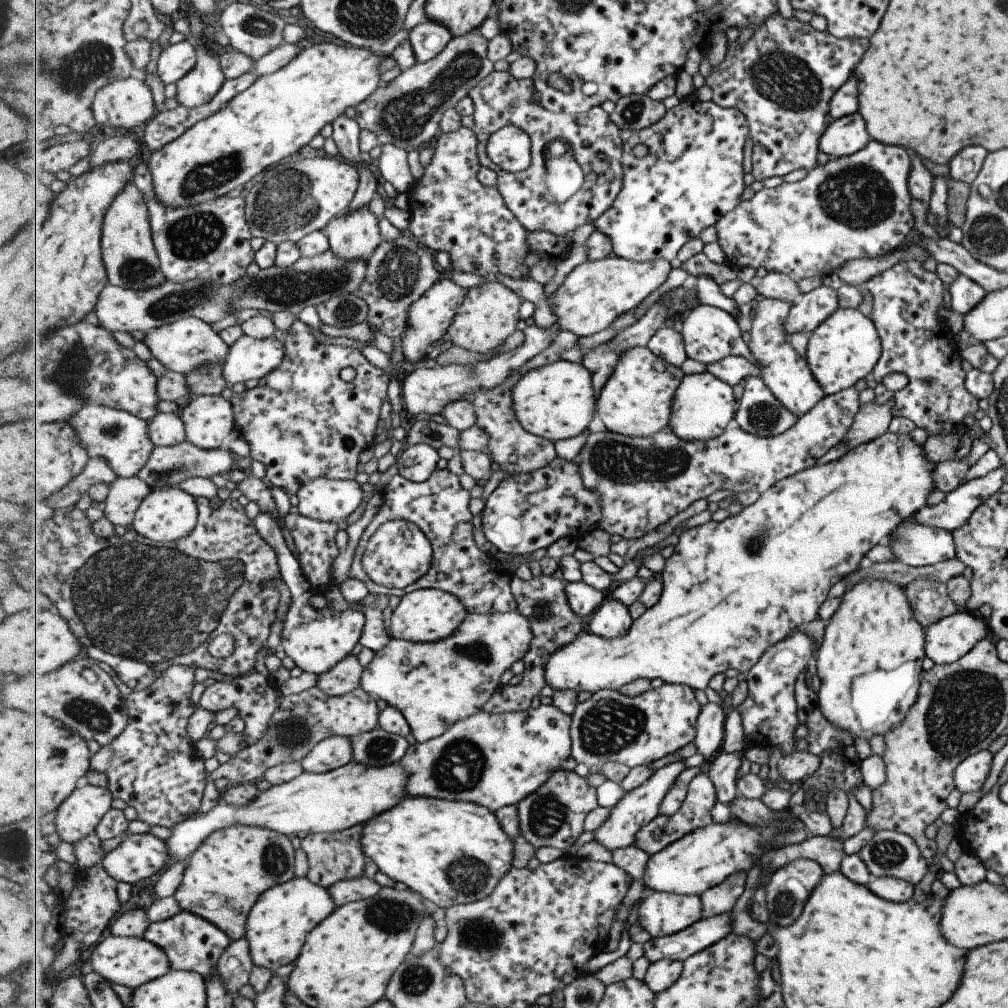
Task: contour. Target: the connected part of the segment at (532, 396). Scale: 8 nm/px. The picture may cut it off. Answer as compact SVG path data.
M558 360L525 373L512 388L517 418L530 433L556 443L587 431L597 410L592 372L581 361Z

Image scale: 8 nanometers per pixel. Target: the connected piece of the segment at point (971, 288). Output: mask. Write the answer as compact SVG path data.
M963 273L956 274L948 291L949 309L963 315L986 295L975 281L969 280Z

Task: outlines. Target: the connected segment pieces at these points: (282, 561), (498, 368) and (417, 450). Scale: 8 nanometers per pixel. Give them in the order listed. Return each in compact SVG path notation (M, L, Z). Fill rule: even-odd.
M260 513L255 519L255 523L261 536L264 536L265 540L275 549L281 579L287 584L291 592L292 605L285 615L285 624L281 634L284 652L294 661L295 666L320 677L351 655L353 648L359 644L366 625L365 613L354 609L341 612L332 611L328 608L322 612L319 612L319 609L315 610L309 604L311 595L313 595L311 583L303 573L298 556L295 556L291 552L291 548L287 546L279 522L273 518L272 513Z
M555 322L551 327L544 329L528 323L525 328L525 342L512 351L501 353L486 361L479 361L474 365L450 364L446 366L436 365L427 369L423 364L413 367L412 372L402 375L402 405L406 412L415 414L439 414L441 415L448 404L465 399L469 395L486 389L492 391L500 387L514 371L525 366L531 358L541 354L557 336L561 330L559 323Z
M427 443L410 445L396 456L398 472L405 478L422 483L429 480L437 470L439 452Z

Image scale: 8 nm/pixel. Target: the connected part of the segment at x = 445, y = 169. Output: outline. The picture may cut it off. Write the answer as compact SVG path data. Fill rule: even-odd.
M459 127L457 130L440 132L435 140L436 151L431 164L421 180L415 180L407 192L409 213L411 214L409 230L415 239L435 252L447 252L450 255L450 271L469 272L493 279L493 274L503 274L515 280L529 278L529 268L525 258L530 252L528 237L530 232L508 207L499 188L483 184L479 177L482 164L478 155L478 138L471 128Z

